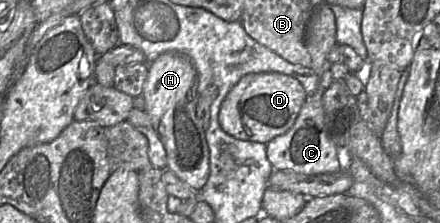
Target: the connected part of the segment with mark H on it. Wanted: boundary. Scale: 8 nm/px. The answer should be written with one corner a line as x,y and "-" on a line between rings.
166,52
148,65
141,96
145,102
144,111
151,118
166,151
167,170
200,193
210,175
210,151
206,132
196,115
198,85
198,73
193,62
182,54

